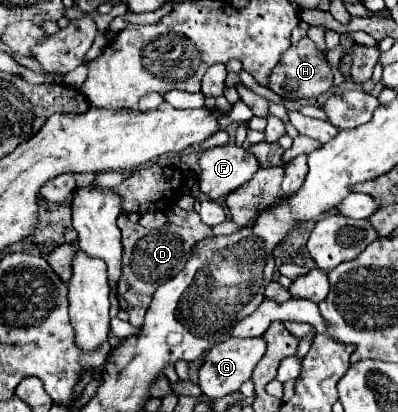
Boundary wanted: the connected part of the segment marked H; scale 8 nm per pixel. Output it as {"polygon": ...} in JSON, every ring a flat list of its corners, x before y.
{"polygon":[[306,36,300,38,296,44,292,44,280,56,278,64,272,68,272,74,268,78,268,88,286,100,310,100,332,88,332,70,326,64,324,54,318,52,314,42]]}

